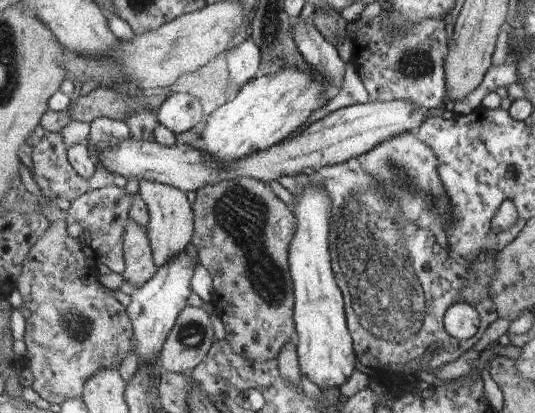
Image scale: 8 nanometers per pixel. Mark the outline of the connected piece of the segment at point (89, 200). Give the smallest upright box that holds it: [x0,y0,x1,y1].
[66,185,133,275]

